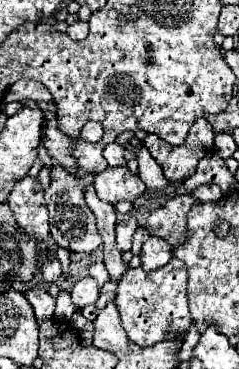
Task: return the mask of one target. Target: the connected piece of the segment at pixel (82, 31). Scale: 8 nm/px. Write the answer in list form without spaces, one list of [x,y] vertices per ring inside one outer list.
[[[82,20],[74,22],[72,26],[68,26],[66,34],[68,34],[72,40],[84,40],[84,38],[88,36],[88,22],[82,22]]]

